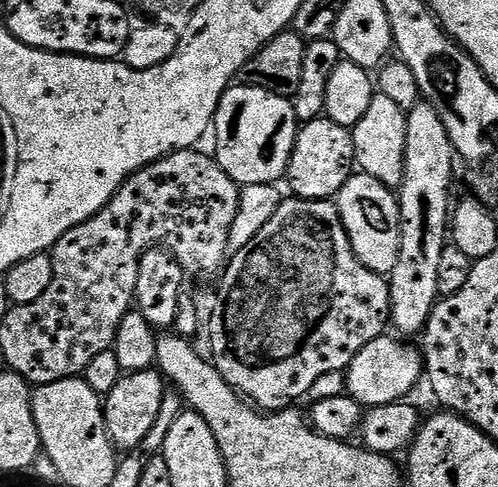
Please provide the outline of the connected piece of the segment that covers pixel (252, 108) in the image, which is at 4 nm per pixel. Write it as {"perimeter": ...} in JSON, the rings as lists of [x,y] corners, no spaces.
{"perimeter":[[[240,82],[227,88],[220,99],[214,121],[214,155],[235,184],[276,184],[285,179],[297,131],[298,121],[289,97]]]}

